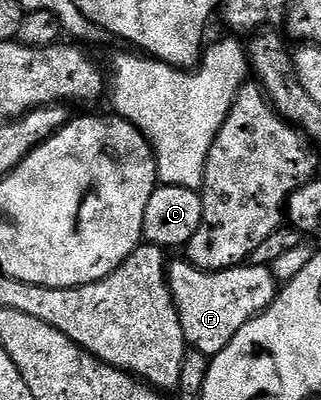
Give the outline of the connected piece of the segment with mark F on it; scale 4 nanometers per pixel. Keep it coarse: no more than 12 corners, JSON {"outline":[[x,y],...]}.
{"outline":[[270,266],[199,270],[167,283],[188,347],[220,354],[277,293]]}

